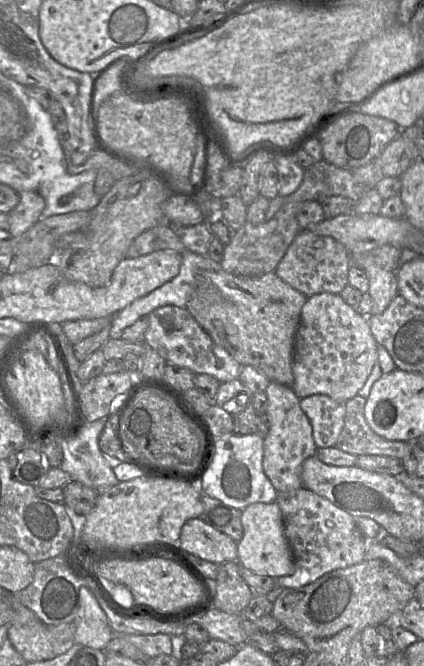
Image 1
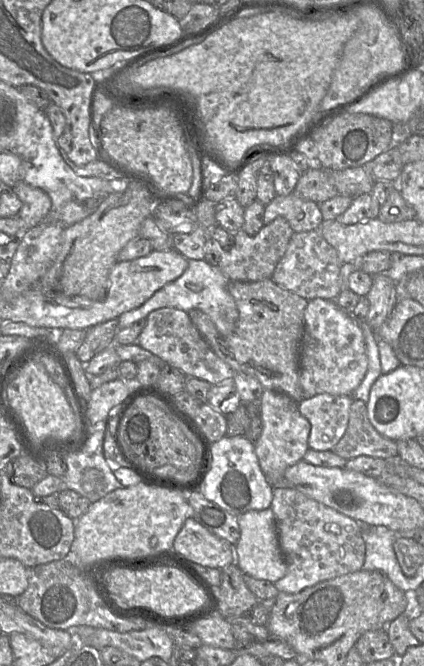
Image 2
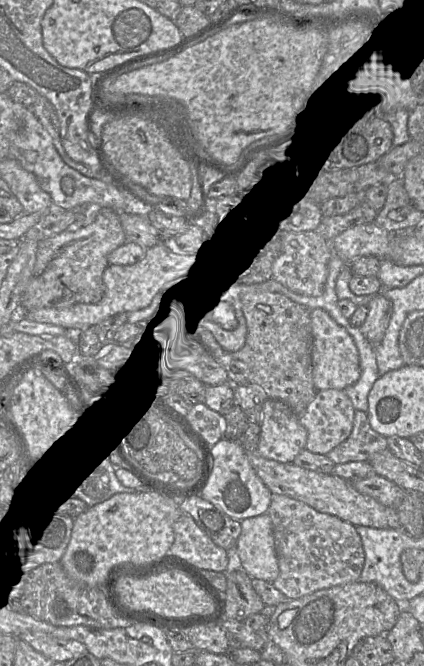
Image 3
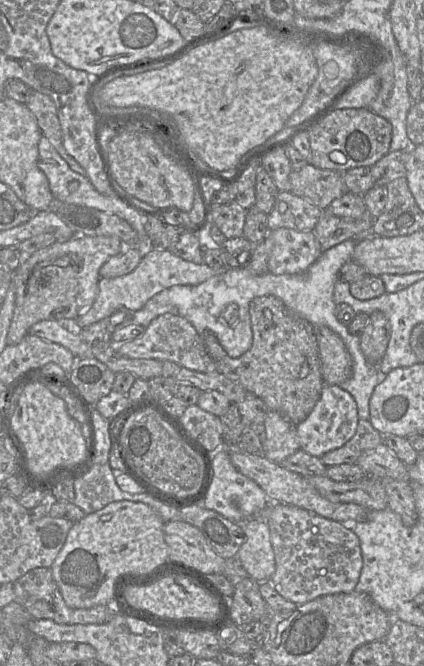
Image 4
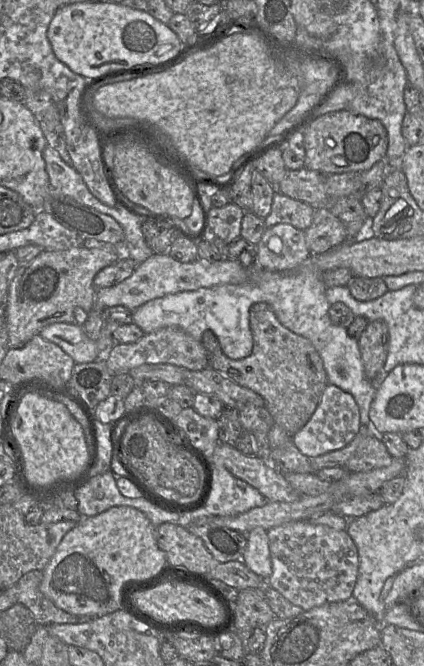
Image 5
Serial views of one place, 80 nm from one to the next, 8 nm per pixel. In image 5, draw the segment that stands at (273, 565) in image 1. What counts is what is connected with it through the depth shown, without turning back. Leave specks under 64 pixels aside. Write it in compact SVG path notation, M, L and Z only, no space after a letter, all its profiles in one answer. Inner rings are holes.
M256 527L247 533L247 546L243 562L254 573L268 579L272 574L268 530Z

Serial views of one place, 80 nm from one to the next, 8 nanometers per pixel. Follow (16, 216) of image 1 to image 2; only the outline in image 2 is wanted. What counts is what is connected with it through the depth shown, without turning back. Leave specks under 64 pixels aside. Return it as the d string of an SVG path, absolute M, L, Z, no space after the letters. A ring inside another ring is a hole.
M18 182L13 190L22 202L17 216L23 221L23 231L49 218L52 203L46 192L25 182Z

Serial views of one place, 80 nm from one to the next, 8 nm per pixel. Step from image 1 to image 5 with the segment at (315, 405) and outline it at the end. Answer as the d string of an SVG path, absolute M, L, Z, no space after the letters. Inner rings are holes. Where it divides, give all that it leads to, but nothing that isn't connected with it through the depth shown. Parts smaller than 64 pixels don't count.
M328 384L315 412L306 425L292 437L292 442L302 454L313 458L348 445L360 426L360 411L353 396L335 385Z

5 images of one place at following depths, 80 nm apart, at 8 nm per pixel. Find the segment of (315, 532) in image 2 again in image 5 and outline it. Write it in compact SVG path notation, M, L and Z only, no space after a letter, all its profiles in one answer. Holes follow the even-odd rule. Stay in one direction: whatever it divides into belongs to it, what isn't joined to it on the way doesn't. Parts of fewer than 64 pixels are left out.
M293 521L267 531L272 574L267 586L303 611L352 598L359 567L356 544L346 530Z

